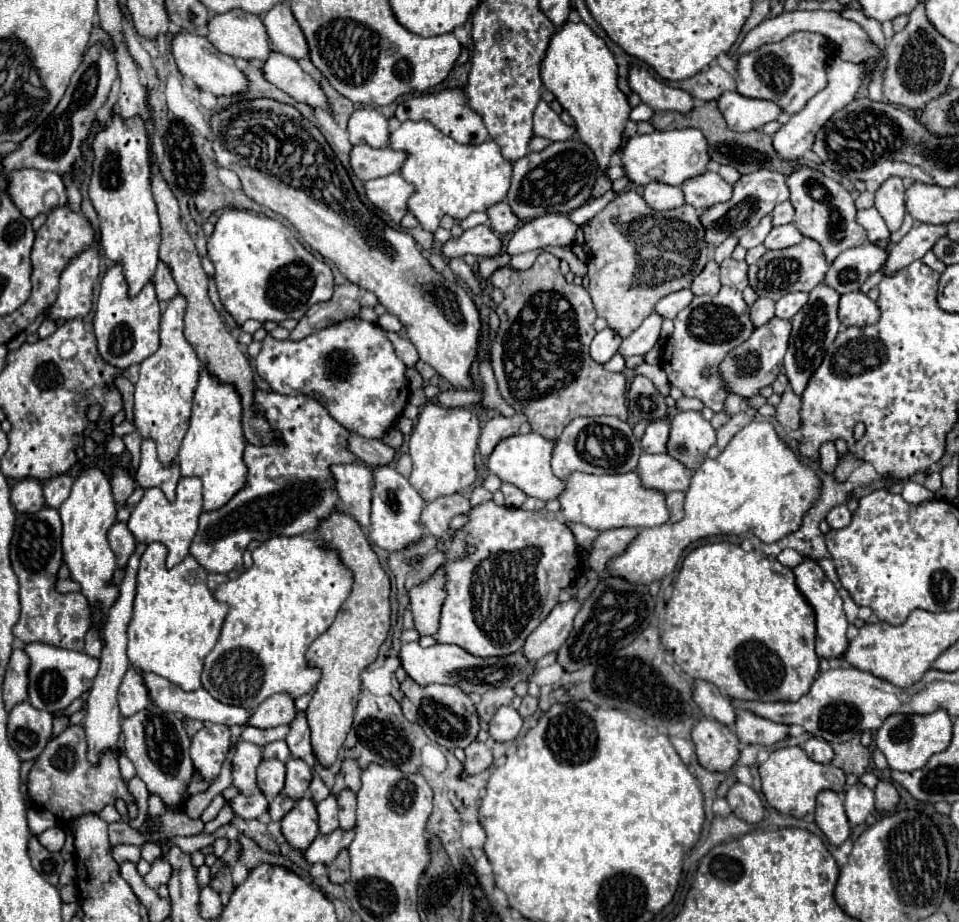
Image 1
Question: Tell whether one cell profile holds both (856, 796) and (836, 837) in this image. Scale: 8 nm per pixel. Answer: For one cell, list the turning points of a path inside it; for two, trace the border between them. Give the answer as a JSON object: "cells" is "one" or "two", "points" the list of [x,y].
{"cells":"two","points":[[842,794],[845,813],[848,817],[848,822],[850,822],[852,827]]}

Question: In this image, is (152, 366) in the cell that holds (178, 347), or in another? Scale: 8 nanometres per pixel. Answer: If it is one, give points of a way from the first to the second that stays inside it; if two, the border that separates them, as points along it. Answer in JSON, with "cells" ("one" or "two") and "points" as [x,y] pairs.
{"cells":"one","points":[[153,362]]}

